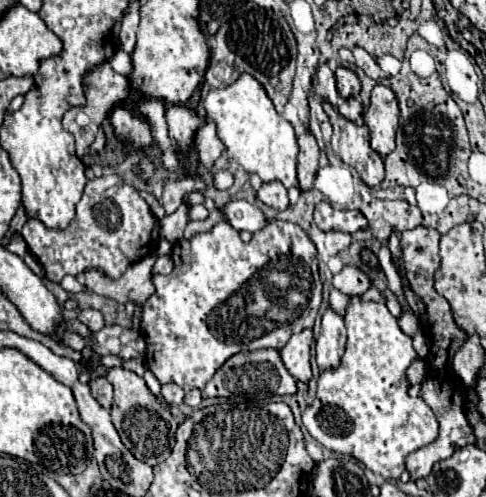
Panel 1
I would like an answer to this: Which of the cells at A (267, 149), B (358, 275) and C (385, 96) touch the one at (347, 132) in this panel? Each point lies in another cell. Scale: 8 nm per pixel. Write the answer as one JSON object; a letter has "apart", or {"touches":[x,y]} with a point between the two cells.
{"A":"apart","B":"apart","C":{"touches":[370,141]}}

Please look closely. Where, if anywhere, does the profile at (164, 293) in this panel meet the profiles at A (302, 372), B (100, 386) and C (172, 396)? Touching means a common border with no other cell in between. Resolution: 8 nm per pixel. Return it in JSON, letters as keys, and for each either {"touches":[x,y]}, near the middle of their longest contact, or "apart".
{"A":{"touches":[292,335]},"B":"apart","C":{"touches":[176,384]}}

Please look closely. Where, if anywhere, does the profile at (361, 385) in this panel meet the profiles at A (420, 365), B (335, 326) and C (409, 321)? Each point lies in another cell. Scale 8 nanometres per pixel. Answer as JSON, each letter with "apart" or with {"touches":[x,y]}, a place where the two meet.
{"A":{"touches":[407,370]},"B":{"touches":[344,349]},"C":{"touches":[401,329]}}

